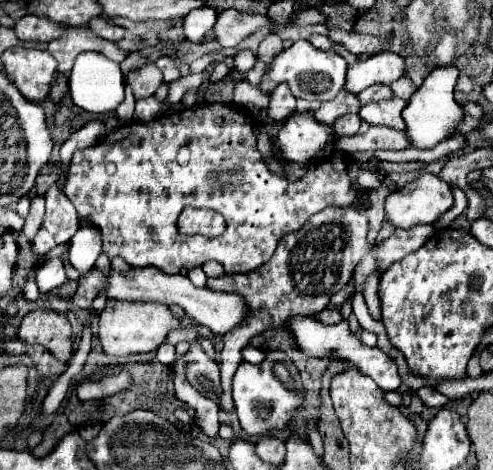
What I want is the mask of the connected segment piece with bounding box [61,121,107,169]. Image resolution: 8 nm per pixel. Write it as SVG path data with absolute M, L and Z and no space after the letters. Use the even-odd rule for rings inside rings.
M91 121L87 123L83 129L79 129L77 133L73 133L63 145L61 145L61 167L69 167L69 161L71 161L71 155L77 151L77 149L83 149L83 147L89 147L99 139L103 139L107 135L107 129L105 129L105 123L103 121Z

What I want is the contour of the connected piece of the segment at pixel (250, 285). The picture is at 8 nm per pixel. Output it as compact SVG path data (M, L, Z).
M327 207L327 209L319 211L317 215L313 215L299 231L293 231L293 233L287 233L285 237L281 237L273 257L265 265L261 265L249 273L225 273L221 277L207 281L209 289L241 293L243 299L247 301L247 305L251 307L251 315L245 319L245 323L241 323L237 329L233 329L225 335L225 347L221 351L221 363L219 363L221 365L221 387L223 387L223 393L219 395L219 401L221 401L219 409L221 411L233 411L231 377L237 371L237 365L243 361L241 349L249 343L249 339L261 331L269 331L273 327L279 329L289 317L313 315L313 313L323 311L329 305L331 295L337 293L353 277L357 263L367 253L369 253L369 243L367 243L367 219L365 219L365 215L361 215L355 207Z

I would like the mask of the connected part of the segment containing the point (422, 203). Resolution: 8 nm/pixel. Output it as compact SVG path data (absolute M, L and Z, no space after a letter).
M423 173L423 177L417 177L415 181L407 183L403 189L393 191L385 201L385 213L391 225L399 229L409 229L413 225L435 225L437 219L453 207L453 193L451 187L439 179L433 173Z

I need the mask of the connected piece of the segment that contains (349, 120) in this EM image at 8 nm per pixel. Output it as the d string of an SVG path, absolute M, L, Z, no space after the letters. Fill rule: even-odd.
M343 115L335 121L333 125L333 133L337 137L351 137L359 131L359 125L361 125L361 117L359 115Z

